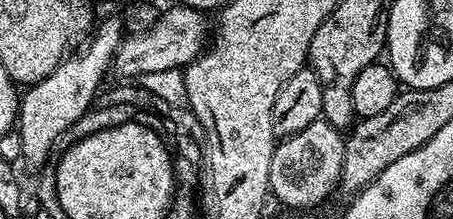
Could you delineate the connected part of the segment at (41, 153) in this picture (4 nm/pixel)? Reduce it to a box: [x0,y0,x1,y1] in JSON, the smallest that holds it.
[18,18,122,166]

